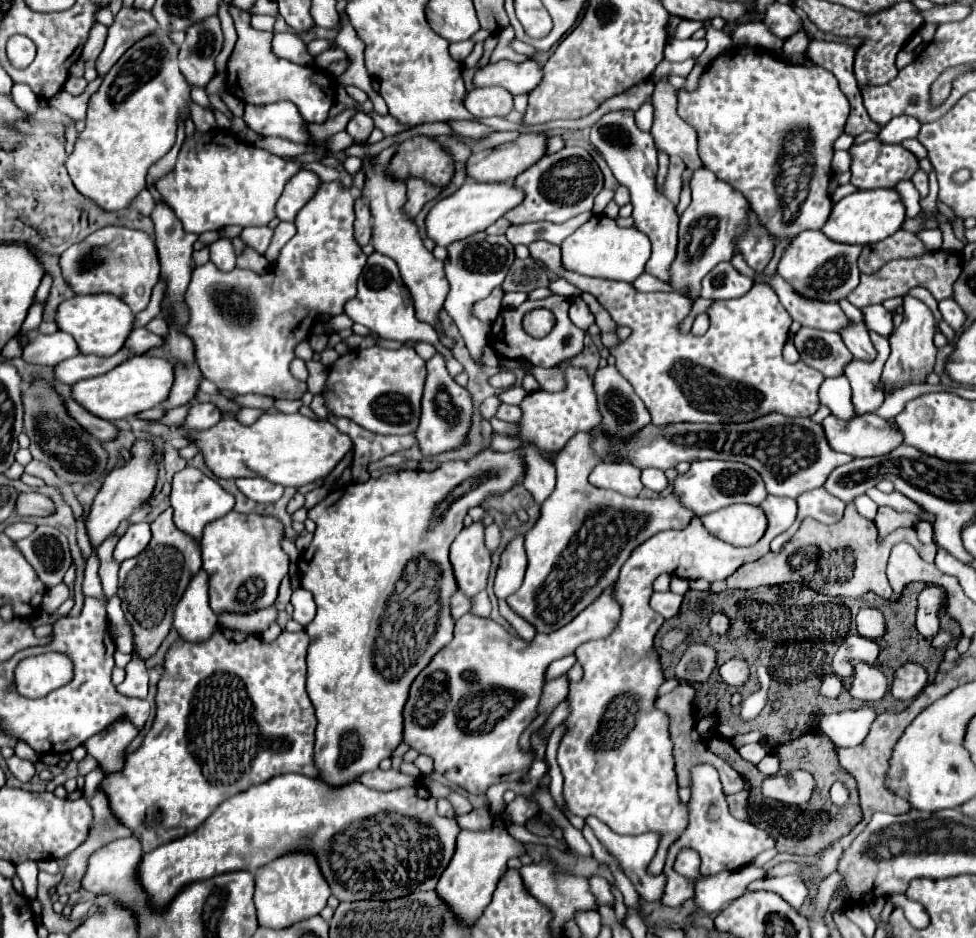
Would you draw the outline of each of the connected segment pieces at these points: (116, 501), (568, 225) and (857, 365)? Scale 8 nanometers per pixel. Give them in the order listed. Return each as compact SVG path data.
M135 442L133 458L123 468L113 468L105 476L103 486L99 488L99 492L91 504L91 510L85 518L87 536L89 536L89 542L93 548L97 548L109 536L109 532L113 532L125 518L129 518L137 508L141 508L141 504L153 494L155 480L157 480L157 468L159 468L159 462L155 460L153 444Z
M583 212L563 224L555 222L529 222L529 224L519 224L519 226L509 226L507 230L507 240L517 246L517 244L529 244L535 240L547 240L553 244L561 244L567 236L571 236L583 222L591 218L591 212Z
M873 332L869 334L877 350L877 358L873 362L849 362L843 372L851 382L851 390L853 390L851 402L855 414L875 412L885 400L885 392L879 388L879 378L881 378L883 364L889 356L889 340L881 336L873 336Z

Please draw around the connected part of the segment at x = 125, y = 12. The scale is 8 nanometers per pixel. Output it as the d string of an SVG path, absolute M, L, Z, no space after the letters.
M121 8L109 28L105 48L97 58L97 72L107 74L109 68L137 42L137 38L145 38L157 30L159 24L151 12L141 8Z

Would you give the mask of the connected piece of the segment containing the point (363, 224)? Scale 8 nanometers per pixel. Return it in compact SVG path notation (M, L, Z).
M355 196L355 238L359 246L371 242L371 214L361 196Z

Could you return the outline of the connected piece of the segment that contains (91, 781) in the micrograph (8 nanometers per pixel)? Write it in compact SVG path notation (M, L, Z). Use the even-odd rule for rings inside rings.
M95 768L93 772L89 772L89 774L85 776L85 786L83 786L83 796L85 798L91 798L91 796L93 796L95 792L97 792L97 788L99 788L101 780L103 780L103 772L101 772L101 768Z

